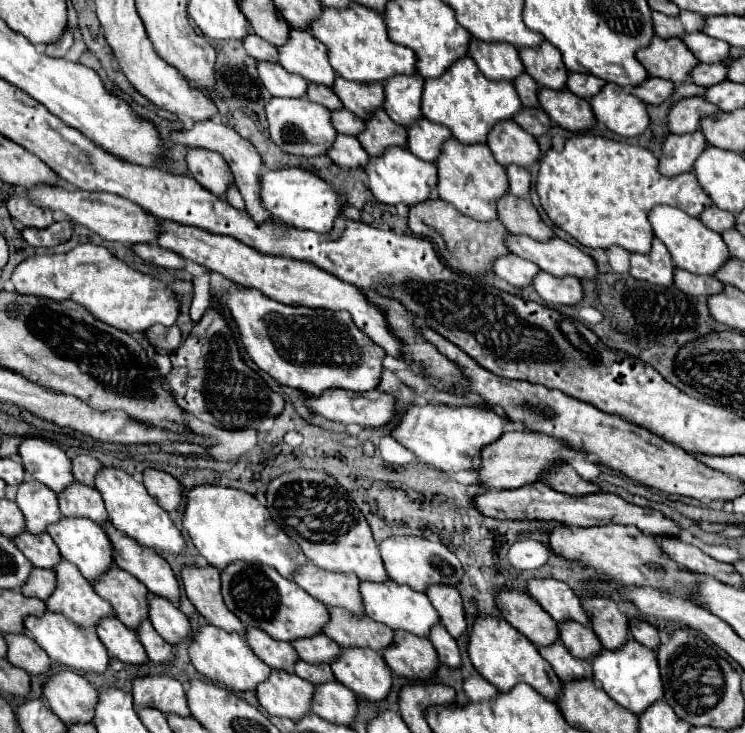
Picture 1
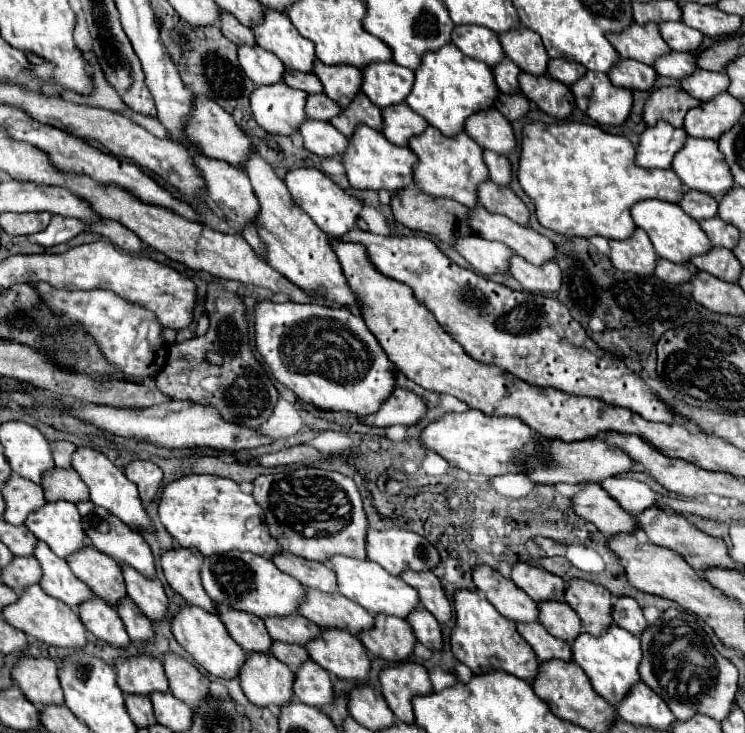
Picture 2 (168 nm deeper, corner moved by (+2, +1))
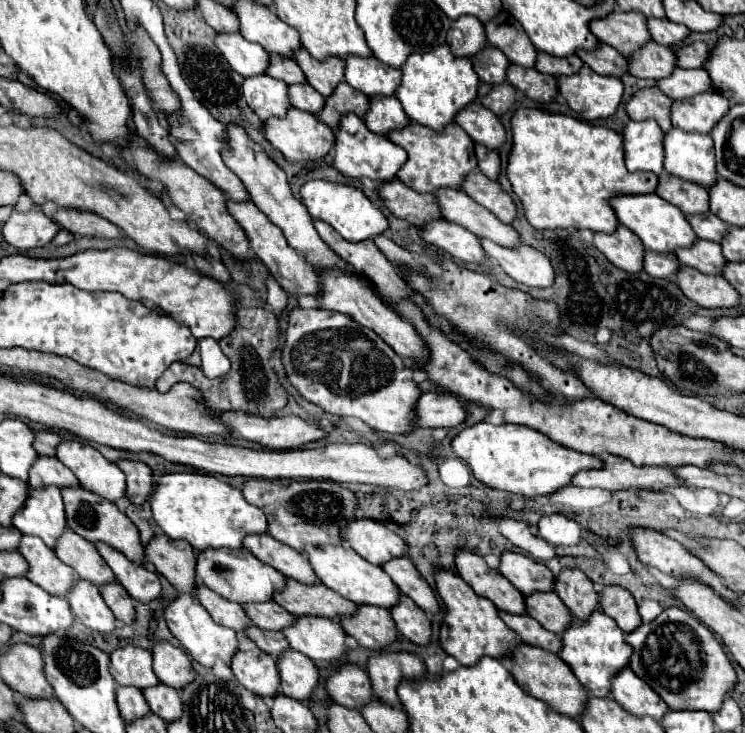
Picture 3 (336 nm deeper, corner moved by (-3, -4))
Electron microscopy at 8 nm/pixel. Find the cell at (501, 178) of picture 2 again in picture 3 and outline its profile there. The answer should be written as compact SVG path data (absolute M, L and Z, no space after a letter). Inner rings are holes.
M475 144L475 156L477 156L479 170L481 170L487 178L497 180L499 170L501 170L501 160L499 160L499 154L497 154L495 150L485 148L483 144Z

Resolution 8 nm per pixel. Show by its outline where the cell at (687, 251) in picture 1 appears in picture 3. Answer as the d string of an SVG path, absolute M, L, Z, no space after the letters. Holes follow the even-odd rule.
M621 194L621 196L615 196L609 200L617 220L627 226L631 232L635 232L643 246L649 248L649 250L655 250L655 252L673 252L675 248L685 248L685 246L691 246L697 236L695 232L691 230L689 222L685 220L685 214L665 202L663 198L659 198L657 194Z

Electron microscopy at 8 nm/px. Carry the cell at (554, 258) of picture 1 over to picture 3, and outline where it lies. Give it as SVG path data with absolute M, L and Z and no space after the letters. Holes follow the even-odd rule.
M441 188L439 192L433 194L435 202L439 202L441 216L449 222L455 222L475 236L493 240L495 244L501 246L517 246L521 244L519 234L509 226L503 224L499 218L495 218L487 208L481 204L475 204L463 190L451 190L451 188Z

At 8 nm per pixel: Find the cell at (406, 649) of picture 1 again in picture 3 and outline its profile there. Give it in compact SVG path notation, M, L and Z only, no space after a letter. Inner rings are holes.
M357 606L359 612L355 616L343 616L339 624L343 630L353 636L359 646L369 650L383 650L397 638L397 628L389 610L377 606Z

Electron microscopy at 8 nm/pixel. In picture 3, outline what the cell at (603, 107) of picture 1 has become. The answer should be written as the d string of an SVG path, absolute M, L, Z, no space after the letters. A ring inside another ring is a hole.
M583 66L575 76L555 76L559 94L583 120L599 120L615 114L623 98L623 84L613 76L599 76Z

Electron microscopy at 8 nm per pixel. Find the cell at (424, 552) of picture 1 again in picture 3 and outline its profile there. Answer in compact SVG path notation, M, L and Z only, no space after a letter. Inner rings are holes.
M355 516L355 520L343 528L343 542L371 564L383 564L407 554L407 544L395 532L367 516Z

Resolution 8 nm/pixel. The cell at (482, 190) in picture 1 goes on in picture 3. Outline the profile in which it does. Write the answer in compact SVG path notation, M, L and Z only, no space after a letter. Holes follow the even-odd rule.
M411 122L405 128L391 130L387 138L407 150L407 164L403 164L403 170L397 172L397 178L417 192L435 192L439 188L459 190L463 184L463 176L477 170L473 140L457 124L447 124L443 132L431 132L431 128L423 128Z

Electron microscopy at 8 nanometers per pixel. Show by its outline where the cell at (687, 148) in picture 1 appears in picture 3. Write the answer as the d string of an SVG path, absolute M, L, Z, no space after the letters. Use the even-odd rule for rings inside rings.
M655 120L629 122L623 128L623 152L625 166L631 172L653 172L663 174L663 130Z

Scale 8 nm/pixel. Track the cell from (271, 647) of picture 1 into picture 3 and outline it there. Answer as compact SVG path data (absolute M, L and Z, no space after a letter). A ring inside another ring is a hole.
M197 584L195 594L201 606L211 614L211 618L217 624L227 626L235 632L243 632L247 626L251 626L251 620L247 618L241 604L231 604L231 600L223 600L223 596L215 596L215 592L203 588L203 584Z

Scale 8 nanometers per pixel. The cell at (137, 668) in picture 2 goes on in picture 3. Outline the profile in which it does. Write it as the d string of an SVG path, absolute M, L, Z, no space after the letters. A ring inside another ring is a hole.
M127 644L123 648L117 648L109 654L109 672L121 686L135 686L135 688L149 688L159 684L151 662L153 656L149 650Z

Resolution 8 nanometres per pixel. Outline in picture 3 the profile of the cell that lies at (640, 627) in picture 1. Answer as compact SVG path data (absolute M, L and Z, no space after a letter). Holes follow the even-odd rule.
M605 586L601 590L601 600L599 600L599 608L615 620L615 624L623 630L623 632L631 632L641 624L639 612L637 612L637 602L631 596L629 590L621 588L621 586Z

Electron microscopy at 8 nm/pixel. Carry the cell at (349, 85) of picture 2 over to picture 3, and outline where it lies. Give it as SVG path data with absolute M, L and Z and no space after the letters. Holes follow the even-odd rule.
M297 48L293 52L293 60L301 66L307 82L323 96L329 96L339 82L343 82L343 60L331 56L327 60L315 60L305 48Z

